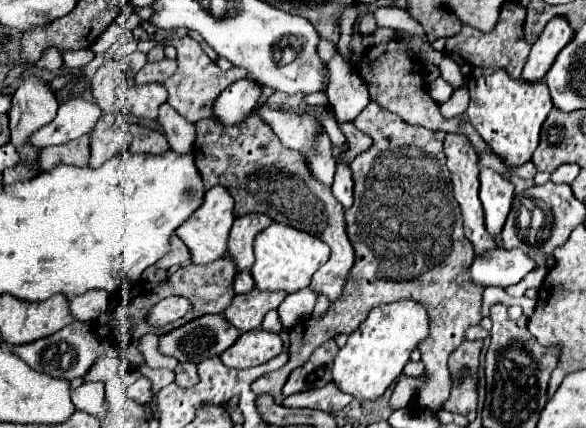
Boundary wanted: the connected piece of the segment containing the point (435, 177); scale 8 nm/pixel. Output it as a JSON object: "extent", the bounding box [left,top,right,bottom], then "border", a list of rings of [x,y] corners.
{"extent":[252,100,484,412],"border":[[[370,100],[370,104],[356,116],[354,124],[358,130],[362,130],[364,134],[372,138],[372,146],[350,164],[352,176],[354,176],[354,204],[350,210],[346,210],[346,226],[348,226],[350,242],[358,254],[358,264],[354,264],[354,270],[350,272],[342,298],[334,302],[320,320],[314,320],[310,316],[298,322],[290,330],[290,358],[286,366],[278,368],[276,372],[268,372],[260,376],[254,382],[252,390],[256,394],[270,394],[280,404],[282,386],[286,384],[288,374],[294,368],[302,366],[318,346],[322,346],[324,342],[328,342],[330,338],[338,334],[352,334],[366,320],[368,312],[374,306],[396,302],[400,298],[414,298],[414,300],[420,300],[430,310],[430,320],[432,320],[430,338],[426,338],[426,342],[418,346],[418,350],[422,352],[424,376],[398,380],[392,388],[390,408],[392,410],[406,408],[412,394],[418,392],[420,404],[432,406],[432,410],[438,412],[450,392],[448,356],[464,342],[466,330],[474,324],[480,324],[482,320],[480,308],[482,308],[484,291],[483,286],[472,284],[470,278],[466,278],[466,266],[470,266],[474,258],[474,246],[472,242],[466,240],[464,230],[462,230],[462,214],[454,198],[454,186],[450,180],[450,170],[446,166],[446,156],[442,150],[442,142],[446,134],[440,130],[434,132],[422,126],[410,126],[396,114],[378,106],[376,100]]]}

